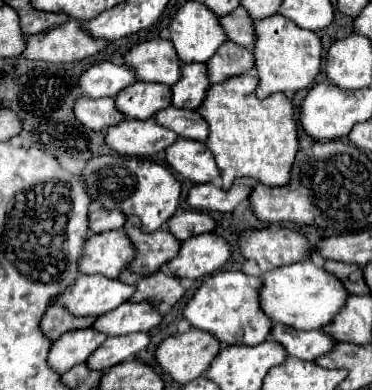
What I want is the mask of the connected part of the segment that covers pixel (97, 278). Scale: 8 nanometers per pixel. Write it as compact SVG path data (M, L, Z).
M80 275L72 287L56 297L56 303L70 309L74 315L100 317L132 297L134 289L108 279L106 275Z

